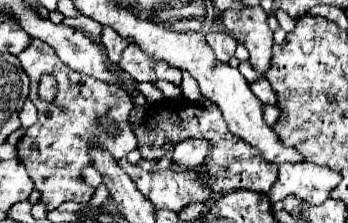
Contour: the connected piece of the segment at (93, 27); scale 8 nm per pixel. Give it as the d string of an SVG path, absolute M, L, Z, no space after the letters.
M87 16L65 18L63 24L65 24L65 26L71 26L71 28L77 28L77 30L89 34L89 36L93 36L95 40L99 40L99 36L101 36L102 25L99 24L99 22L95 22L95 20L91 20L91 18L87 18Z

